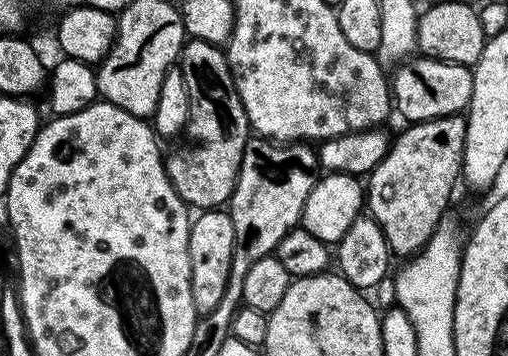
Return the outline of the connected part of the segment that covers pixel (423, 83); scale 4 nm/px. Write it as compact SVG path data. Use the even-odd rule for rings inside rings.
M415 56L404 61L395 71L395 78L393 74L389 82L393 106L398 113L400 110L408 118L408 123L428 122L450 114L463 114L471 105L473 80L471 70L466 66L458 66L456 62L438 62L437 59L426 56Z

